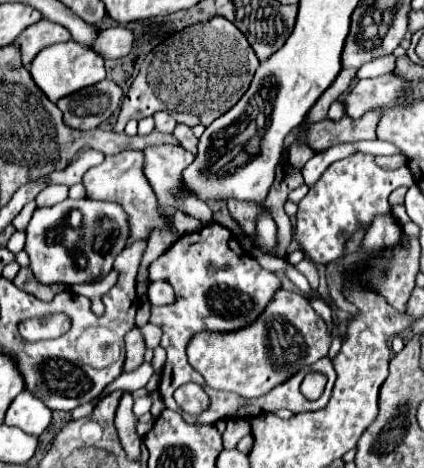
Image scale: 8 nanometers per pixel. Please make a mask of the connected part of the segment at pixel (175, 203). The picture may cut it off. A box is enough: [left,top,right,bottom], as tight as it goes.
[144,145,212,225]

